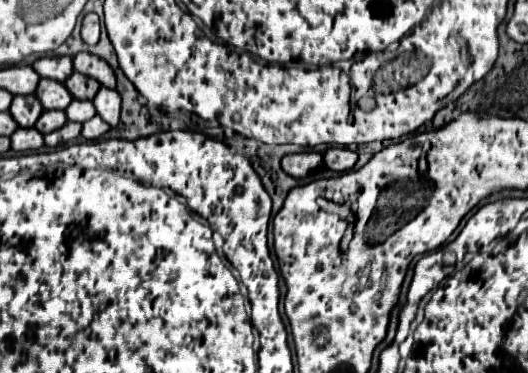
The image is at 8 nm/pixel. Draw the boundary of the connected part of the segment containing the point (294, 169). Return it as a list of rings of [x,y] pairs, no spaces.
[[[303,152],[303,154],[287,154],[281,160],[281,168],[293,178],[305,178],[313,170],[323,168],[323,156],[317,152]]]

